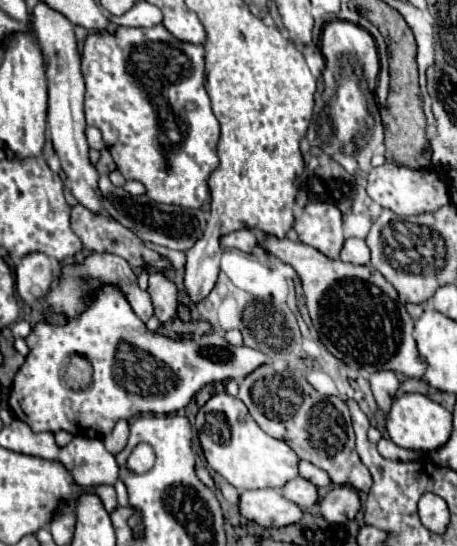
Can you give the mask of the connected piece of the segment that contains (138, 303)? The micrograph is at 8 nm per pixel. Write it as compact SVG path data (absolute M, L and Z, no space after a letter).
M91 254L87 256L81 264L75 264L75 266L65 266L63 268L63 274L59 276L59 282L53 282L49 294L47 294L47 302L49 302L49 310L57 310L61 314L65 314L67 318L73 318L77 316L79 312L83 312L89 302L91 302L91 292L101 286L101 284L117 284L127 300L131 302L131 308L135 310L135 314L147 322L151 316L153 316L153 306L151 306L151 296L149 292L141 290L139 284L137 284L137 274L133 272L133 268L129 266L127 260L115 256L115 254Z

